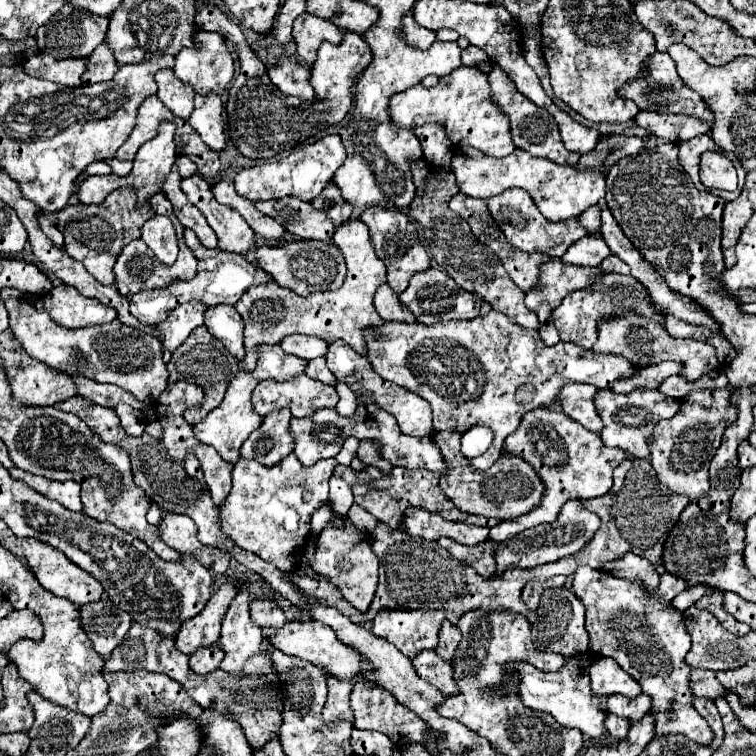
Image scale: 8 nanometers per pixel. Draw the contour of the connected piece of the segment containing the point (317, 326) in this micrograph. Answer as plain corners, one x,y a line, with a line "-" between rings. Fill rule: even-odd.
351,219
337,227
333,235
333,243
341,249
345,261
347,261
347,277
345,283
333,291
333,293
315,293
309,297
299,297
291,289
279,287
275,281
269,281
265,285
255,285
249,287
243,297
237,301
235,309
245,321
245,365
243,369
251,371
257,357
255,357
255,345
267,343
267,345
277,345
281,337
291,335
291,333
301,333
301,335
315,335
325,339
327,343
341,339
347,345
351,345
357,353
367,355
367,343
365,343
365,333
377,329
385,323
381,315
377,313
373,305
373,297
377,289
387,283
387,269
385,263
375,253
371,235
367,225
361,219

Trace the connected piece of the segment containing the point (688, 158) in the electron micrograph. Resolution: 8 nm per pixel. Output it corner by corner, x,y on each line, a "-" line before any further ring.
709,133
697,135
697,137
689,139
689,141
679,143
679,163
689,173
689,177
693,179
695,185
699,181
699,157
705,151
721,151
719,145
713,141
713,137

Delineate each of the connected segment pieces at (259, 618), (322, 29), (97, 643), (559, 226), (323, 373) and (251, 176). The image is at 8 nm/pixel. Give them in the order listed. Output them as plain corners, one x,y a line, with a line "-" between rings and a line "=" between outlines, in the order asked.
255,599
251,603
251,621
263,631
277,631
285,625
287,617
283,609
271,599
=
303,13
293,23
293,39
297,43
297,53
305,65
313,65
317,59
317,49
321,41
341,41
339,29
325,19
319,19
311,13
=
95,601
91,605
83,605
81,609
81,625
87,637
93,643
93,649
107,659
109,653
123,641
131,627
129,613
107,605
105,601
=
509,189
503,191
501,195
489,197
485,199
485,205
491,213
491,217
495,219
495,223
501,227
503,235
507,237
507,241
521,251
543,251
551,257
561,257
567,247
571,243
575,243
577,239
585,237
585,229
581,229
581,225
577,225
577,219
569,219
569,221
559,221
559,223
551,223
547,221
539,209
533,205
533,199
529,195
525,195
523,189
=
317,357
317,359
313,359
313,361
307,361
305,375
313,377
313,379
317,379
317,381
321,381
321,383
327,383
327,385
337,387
337,379
335,379
333,373
327,369
323,357
=
325,135
319,141
305,145
303,149
291,153
289,157
285,157
281,161
265,163
265,165
257,165
257,167
241,171
233,183
235,183
237,193
247,197
249,201
269,199
269,197
285,197
285,195
293,195
301,201
311,201
331,181
335,171
343,165
345,157
347,157
347,153
341,143
341,137
339,135

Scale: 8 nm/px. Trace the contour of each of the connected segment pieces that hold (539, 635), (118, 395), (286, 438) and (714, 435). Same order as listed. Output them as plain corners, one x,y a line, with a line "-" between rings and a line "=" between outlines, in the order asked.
549,587
541,593
537,621
531,625
531,639
539,651
553,651
565,657
577,657
589,649
589,633
585,629
585,605
567,587
=
73,377
75,387
77,387
77,395
81,395
83,399
89,399
101,407
111,407
115,409
115,405
119,403
133,403
135,407
139,407
139,401
133,399
129,393
125,393
121,387
117,385
101,385
95,381
89,381
85,377
=
279,409
263,419
261,427
255,429
241,447
241,457
253,459
265,467
277,465
293,451
293,437
289,433
291,421
289,409
=
723,387
715,389
713,397
717,397
717,405
713,409
701,409
701,405
685,405
675,417
667,421
659,421
651,441
651,465
657,473
657,479
675,495
687,495
691,501
703,497
709,491
709,463
719,447
725,425
733,421
733,405
729,405
733,389

